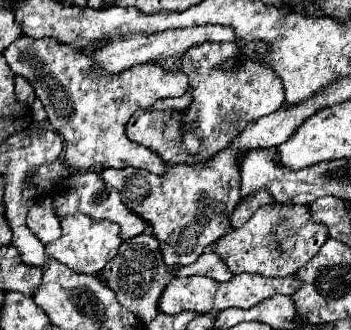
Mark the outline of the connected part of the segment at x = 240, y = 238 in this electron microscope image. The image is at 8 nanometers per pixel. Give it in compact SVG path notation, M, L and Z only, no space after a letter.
M269 203L267 207L259 207L243 227L231 229L225 237L213 243L211 249L225 261L233 275L247 271L265 277L289 277L319 251L327 237L327 225L317 223L307 205Z

